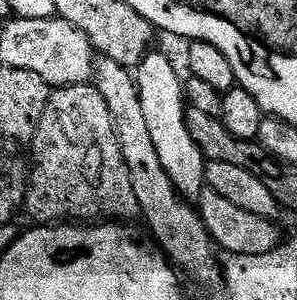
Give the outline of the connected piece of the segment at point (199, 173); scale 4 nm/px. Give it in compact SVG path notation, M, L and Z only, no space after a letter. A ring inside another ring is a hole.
M158 50L150 51L141 61L135 79L141 92L145 121L149 126L151 138L157 147L157 156L173 179L173 184L180 188L186 197L200 197L207 184L207 161L187 123L187 103L185 88L181 85L181 76L177 68Z

